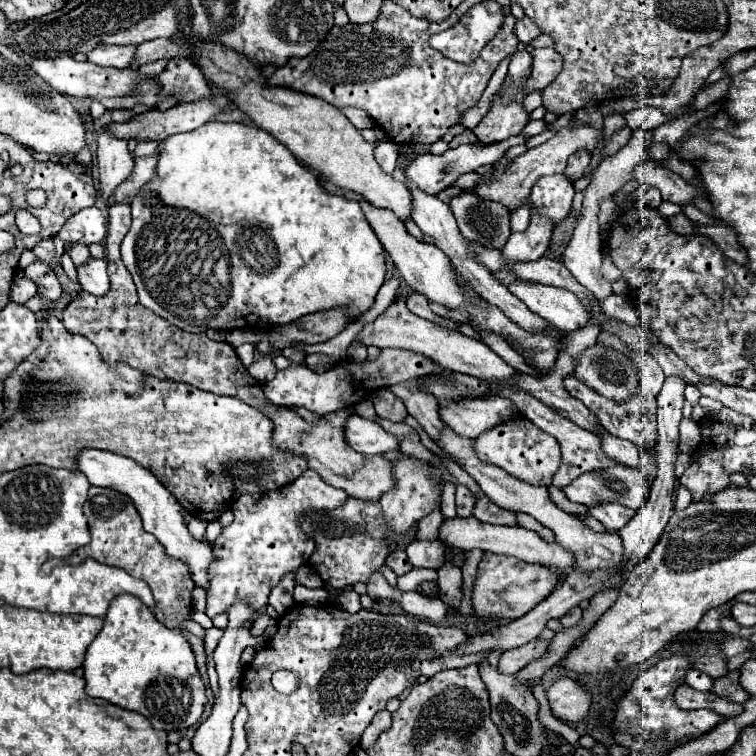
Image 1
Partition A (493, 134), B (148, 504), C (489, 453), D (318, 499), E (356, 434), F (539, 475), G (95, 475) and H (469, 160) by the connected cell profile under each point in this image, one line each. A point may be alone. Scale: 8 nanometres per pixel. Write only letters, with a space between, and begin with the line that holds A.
A
B G
C F
D
E
H

